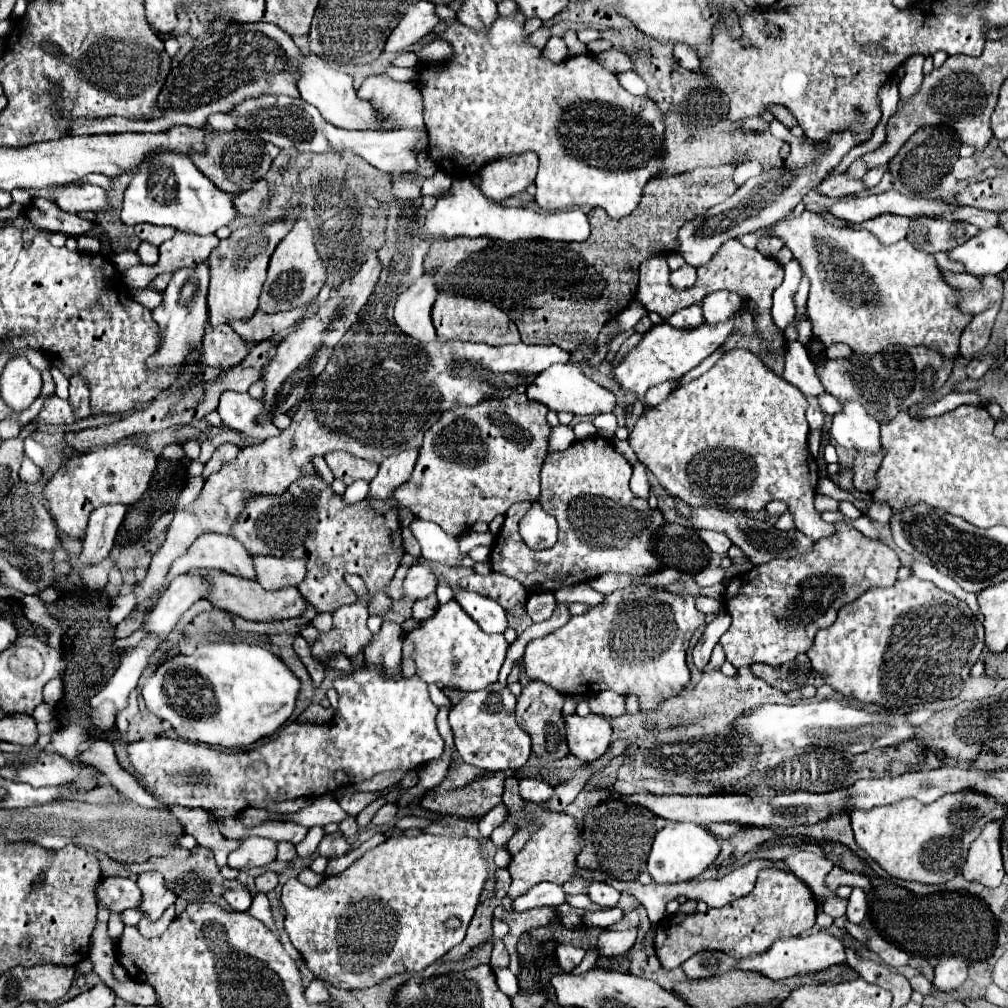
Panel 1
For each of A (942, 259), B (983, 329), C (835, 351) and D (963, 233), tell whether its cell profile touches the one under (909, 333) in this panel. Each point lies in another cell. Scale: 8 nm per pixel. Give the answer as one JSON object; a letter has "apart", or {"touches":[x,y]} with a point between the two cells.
{"A":{"touches":[936,262]},"B":{"touches":[961,334]},"C":{"touches":[843,343]},"D":{"touches":[917,248]}}

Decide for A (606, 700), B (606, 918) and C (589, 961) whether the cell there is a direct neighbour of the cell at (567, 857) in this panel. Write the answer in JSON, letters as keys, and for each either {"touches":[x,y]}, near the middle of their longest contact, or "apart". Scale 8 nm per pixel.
{"A":"apart","B":"apart","C":"apart"}

